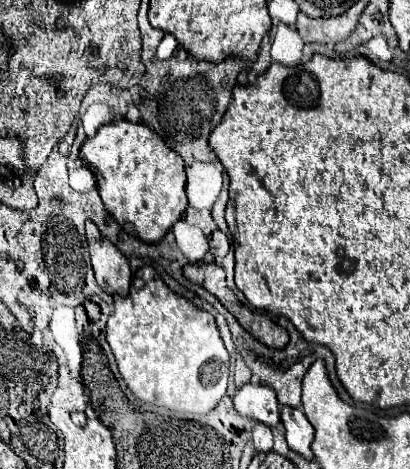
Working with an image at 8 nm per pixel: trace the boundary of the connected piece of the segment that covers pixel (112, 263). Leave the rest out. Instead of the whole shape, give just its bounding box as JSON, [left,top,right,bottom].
[85,222,131,296]

